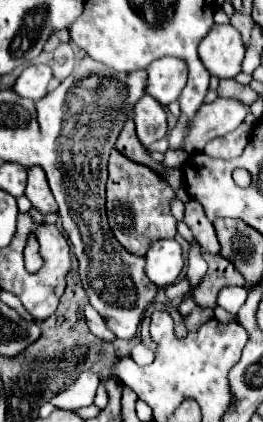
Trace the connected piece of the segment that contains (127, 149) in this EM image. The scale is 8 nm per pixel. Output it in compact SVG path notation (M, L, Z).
M131 118L125 122L125 128L123 128L123 132L121 132L119 140L117 140L117 150L119 150L123 156L127 156L129 160L133 160L133 162L137 162L137 164L143 164L143 166L149 166L151 170L157 170L157 172L161 172L161 174L163 174L163 170L165 170L159 162L155 162L155 160L149 156L149 152L147 152L147 150L143 148L143 144L139 142L139 138L137 138L137 134L135 134L135 124L133 124Z

